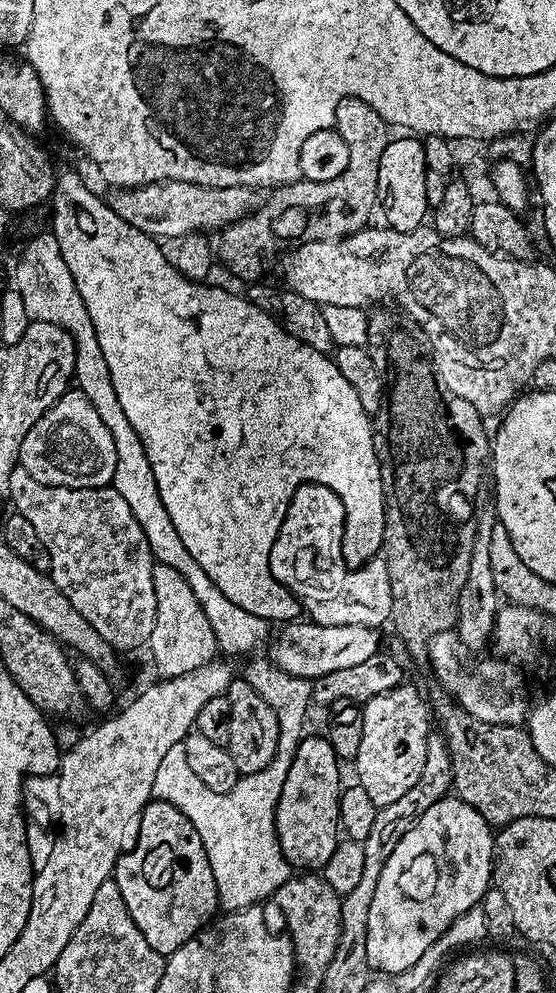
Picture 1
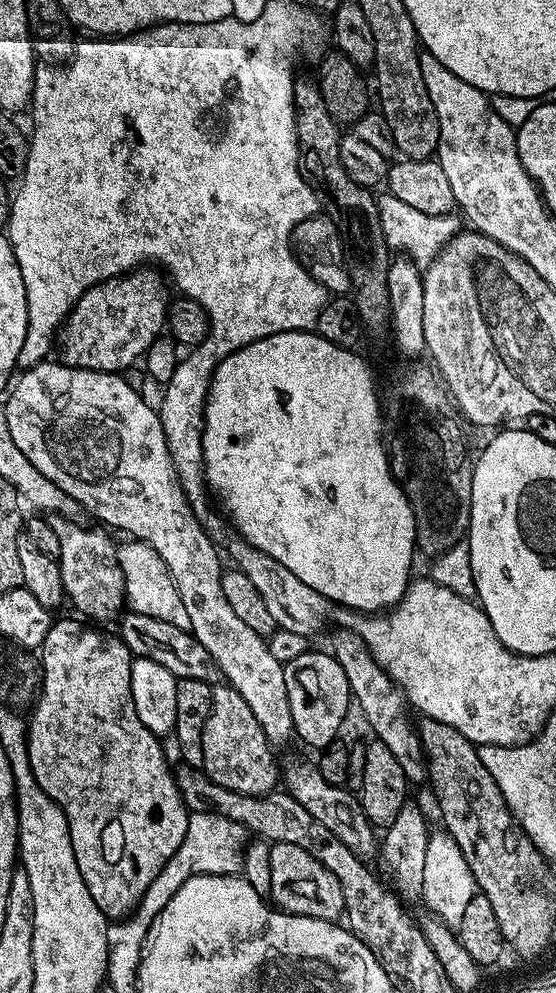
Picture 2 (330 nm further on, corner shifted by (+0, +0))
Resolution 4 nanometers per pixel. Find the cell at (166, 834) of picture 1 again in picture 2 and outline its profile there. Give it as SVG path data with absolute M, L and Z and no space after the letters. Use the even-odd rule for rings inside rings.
M83 619L60 620L53 623L46 634L43 644L40 645L38 663L42 669L40 690L31 705L26 723L28 725L28 757L30 770L34 770L34 778L38 778L38 786L50 797L54 803L66 814L70 826L70 842L74 846L74 858L78 858L78 870L82 874L82 882L86 882L86 890L90 890L90 898L98 902L98 910L107 916L109 921L122 921L129 915L146 894L147 887L154 882L159 872L166 866L167 860L172 857L174 850L182 846L182 838L186 834L189 811L184 805L184 798L180 788L176 785L173 769L168 769L168 760L164 757L164 748L161 737L154 735L146 726L142 726L142 718L134 710L134 698L130 690L130 670L134 659L131 650L127 648L119 635L108 632L99 632L99 627L87 628Z

